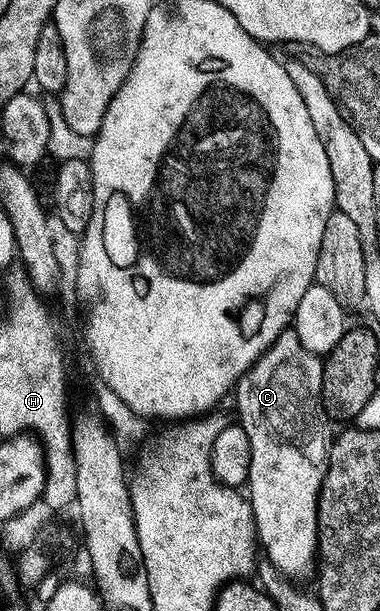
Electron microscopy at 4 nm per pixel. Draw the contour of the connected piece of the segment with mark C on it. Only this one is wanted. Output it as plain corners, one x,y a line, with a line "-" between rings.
295,329
284,331
274,340
265,351
260,354
260,360
242,376
240,382
234,388
236,395
236,411
240,414
238,425
248,434
250,441
250,465
248,466
248,482
246,484
246,498
252,504
252,516
256,519
256,538
259,546
268,554
268,559
277,567
277,572
288,577
296,577
299,571
307,569
318,555
318,536
316,533
316,506
320,500
320,486
324,480
324,475
328,471
328,452
330,444
333,442
333,432
328,432
330,420
324,408
324,398
322,397
322,377
324,376
324,360
321,356
310,353
302,341
298,341
298,333

